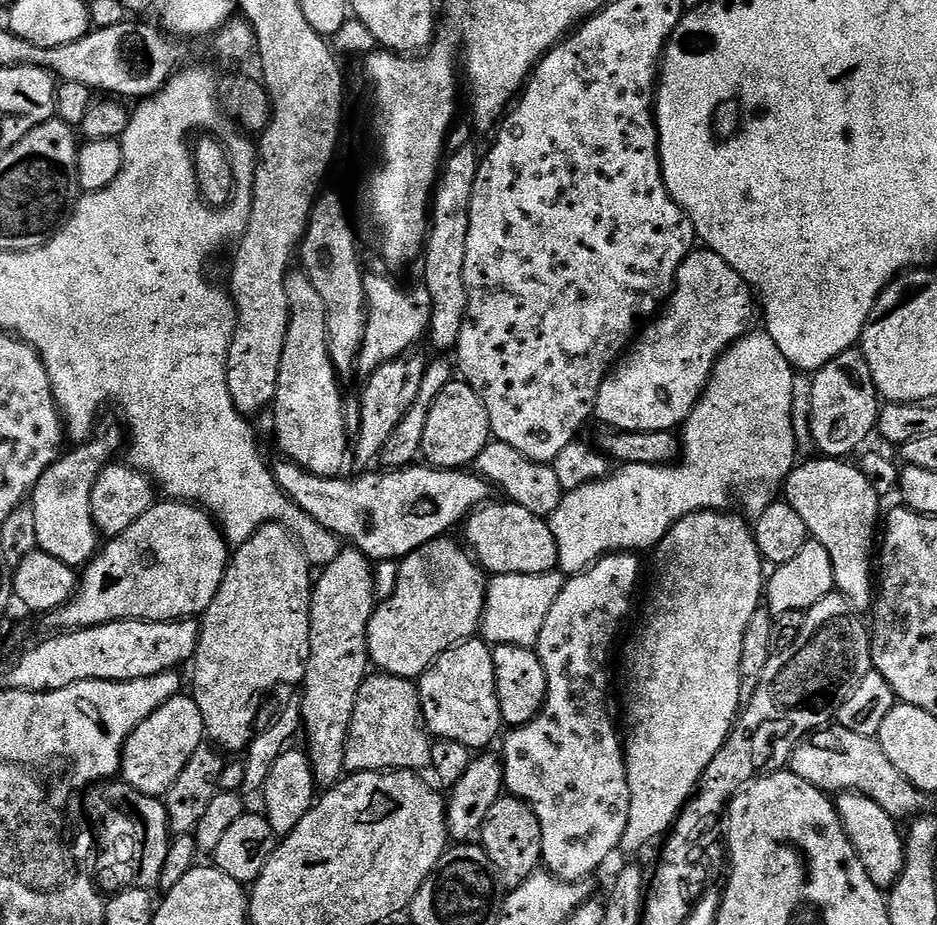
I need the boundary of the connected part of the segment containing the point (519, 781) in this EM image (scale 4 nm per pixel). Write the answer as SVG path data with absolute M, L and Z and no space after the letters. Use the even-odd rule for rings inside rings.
M609 552L600 560L597 560L592 567L585 572L579 572L576 576L569 576L565 579L562 594L558 594L554 607L550 610L550 615L546 617L546 623L542 626L542 634L534 646L534 651L540 657L542 666L546 670L546 682L548 683L548 693L544 699L542 710L530 722L526 722L520 728L512 728L509 736L503 737L504 752L502 751L502 763L504 766L504 786L509 796L517 796L519 800L525 800L534 810L538 822L542 826L542 864L547 871L556 876L559 880L569 880L580 882L607 858L613 851L619 849L620 839L626 830L626 822L630 818L630 786L628 785L628 775L624 765L624 745L621 733L616 733L616 728L612 725L612 716L608 713L608 655L612 652L612 647L616 644L616 635L620 632L620 627L624 624L624 619L628 616L628 611L632 608L632 595L636 592L636 583L640 580L640 560L639 555L630 552Z

